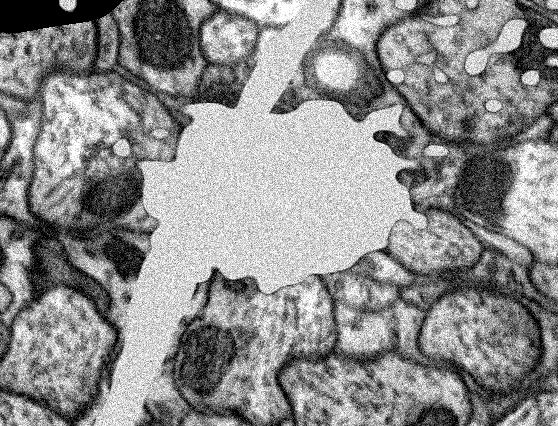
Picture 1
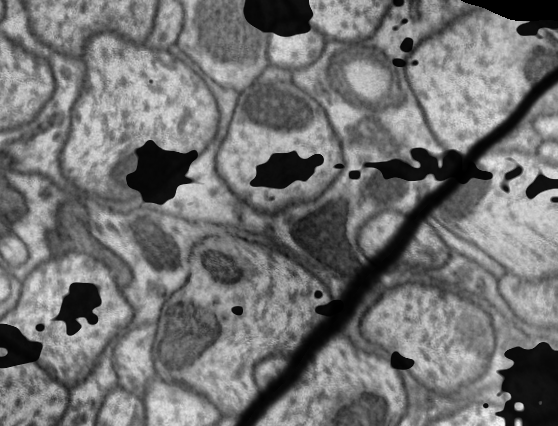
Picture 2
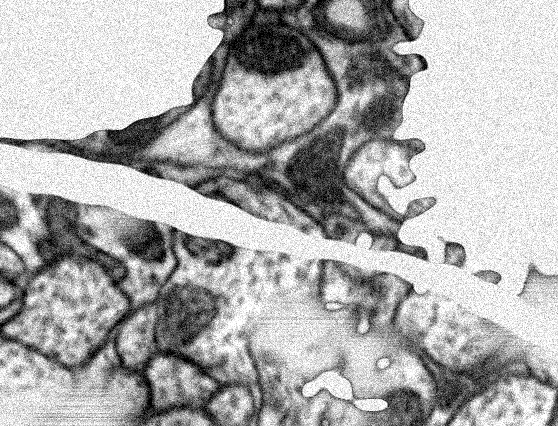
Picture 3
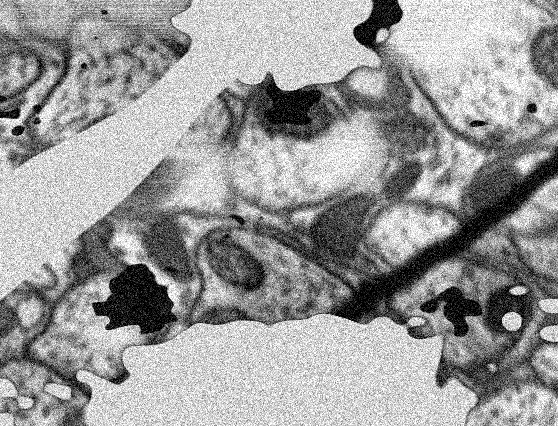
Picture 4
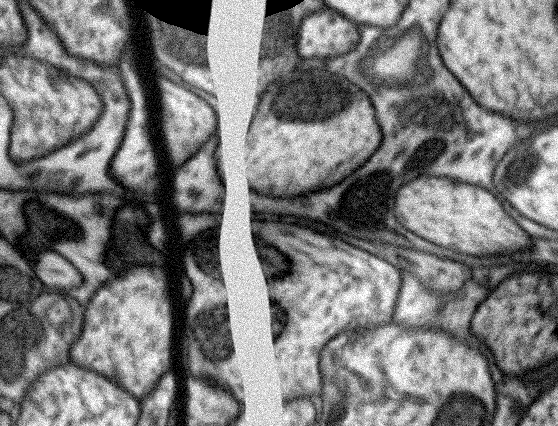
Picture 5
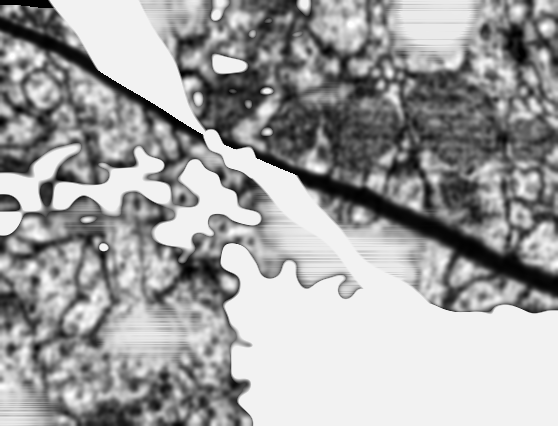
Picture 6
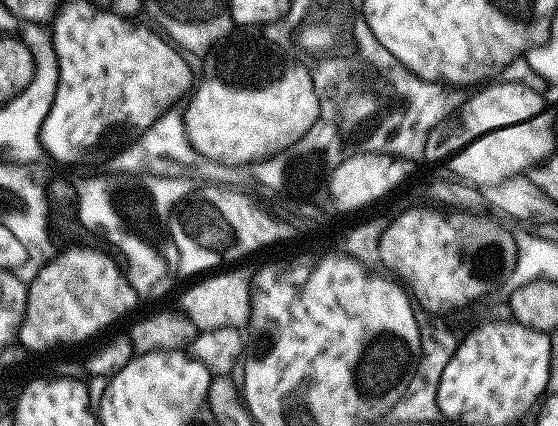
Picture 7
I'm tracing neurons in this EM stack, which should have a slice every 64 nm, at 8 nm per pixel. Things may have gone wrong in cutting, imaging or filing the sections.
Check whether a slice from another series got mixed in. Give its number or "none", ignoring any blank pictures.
6

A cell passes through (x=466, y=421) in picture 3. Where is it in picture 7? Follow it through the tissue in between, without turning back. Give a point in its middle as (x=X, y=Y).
(x=503, y=368)

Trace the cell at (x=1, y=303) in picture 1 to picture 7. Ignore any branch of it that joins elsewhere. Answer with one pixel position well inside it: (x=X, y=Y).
(x=4, y=250)

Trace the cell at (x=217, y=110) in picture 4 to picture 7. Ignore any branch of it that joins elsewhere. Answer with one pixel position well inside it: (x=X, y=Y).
(x=116, y=73)

